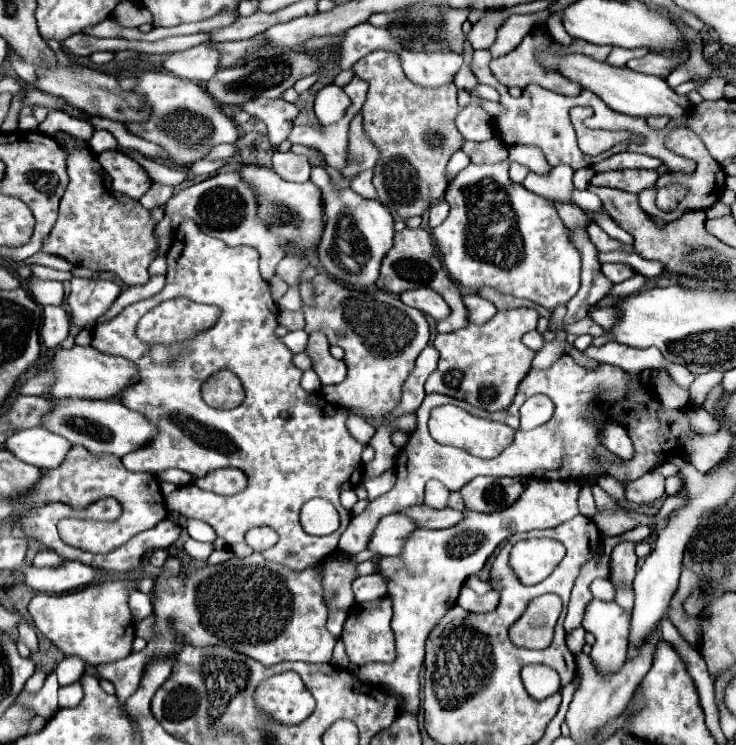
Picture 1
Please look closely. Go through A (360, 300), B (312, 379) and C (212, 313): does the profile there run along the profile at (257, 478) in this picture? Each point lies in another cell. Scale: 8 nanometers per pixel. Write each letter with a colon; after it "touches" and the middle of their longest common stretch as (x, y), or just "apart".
A: touches (335, 404)
B: touches (303, 388)
C: touches (181, 339)

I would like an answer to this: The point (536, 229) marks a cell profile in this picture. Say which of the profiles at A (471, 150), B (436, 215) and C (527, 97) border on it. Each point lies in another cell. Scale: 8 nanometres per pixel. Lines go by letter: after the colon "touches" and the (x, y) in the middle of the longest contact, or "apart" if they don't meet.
A: touches (492, 162)
B: touches (446, 216)
C: touches (537, 148)

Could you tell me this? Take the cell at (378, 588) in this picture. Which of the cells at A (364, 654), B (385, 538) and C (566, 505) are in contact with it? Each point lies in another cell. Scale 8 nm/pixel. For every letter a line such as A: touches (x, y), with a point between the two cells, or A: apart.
A: touches (370, 600)
B: apart
C: touches (385, 580)

